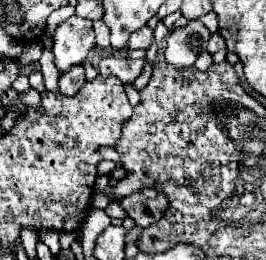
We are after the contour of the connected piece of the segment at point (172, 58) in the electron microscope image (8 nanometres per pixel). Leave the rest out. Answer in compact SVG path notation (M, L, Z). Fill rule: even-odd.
M189 21L167 37L165 59L177 67L193 67L195 59L207 49L209 29L201 21Z

